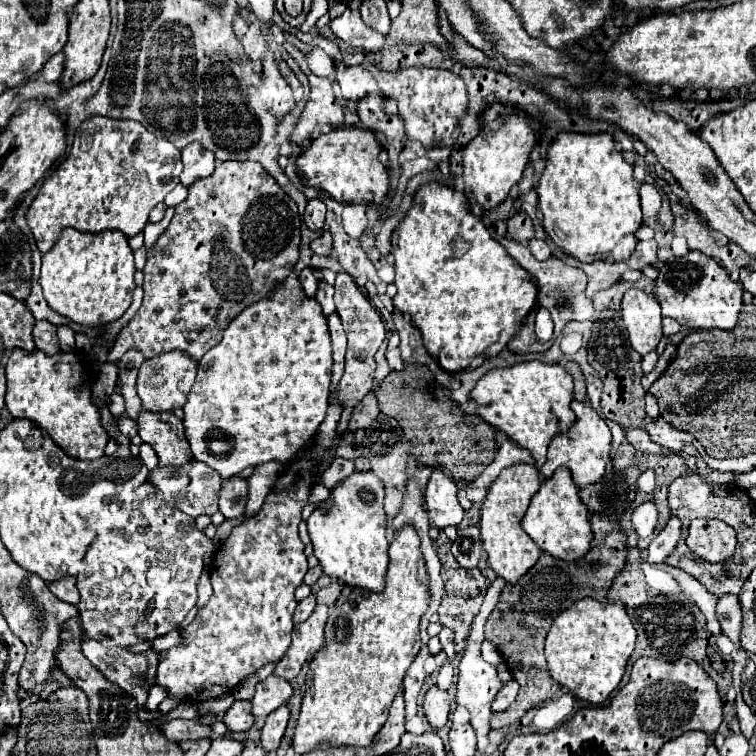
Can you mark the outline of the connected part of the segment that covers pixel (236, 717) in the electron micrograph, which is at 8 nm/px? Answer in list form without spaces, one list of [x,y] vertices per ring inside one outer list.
[[[236,700],[226,710],[222,722],[230,732],[246,732],[254,724],[254,716],[250,712],[250,700]]]

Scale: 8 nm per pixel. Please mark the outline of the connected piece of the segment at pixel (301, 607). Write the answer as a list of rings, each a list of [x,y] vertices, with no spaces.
[[[310,594],[308,598],[304,598],[304,600],[298,604],[298,608],[296,608],[296,612],[294,612],[294,622],[304,622],[304,620],[314,612],[314,608],[316,608],[316,596]]]

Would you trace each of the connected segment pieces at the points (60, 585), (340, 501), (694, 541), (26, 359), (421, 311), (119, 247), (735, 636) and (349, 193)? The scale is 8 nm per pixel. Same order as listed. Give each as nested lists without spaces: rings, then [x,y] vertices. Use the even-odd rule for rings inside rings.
[[[64,576],[58,582],[50,582],[50,592],[62,600],[62,602],[70,602],[70,604],[78,604],[78,590],[76,590],[76,578],[74,576]]]
[[[354,472],[342,484],[330,490],[330,498],[308,518],[308,532],[322,572],[344,584],[360,586],[372,592],[384,590],[388,570],[388,540],[384,514],[384,486],[368,472]]]
[[[692,520],[686,538],[688,548],[711,563],[732,558],[736,548],[736,532],[722,520]]]
[[[14,348],[6,366],[6,408],[14,418],[28,418],[44,428],[66,454],[78,460],[96,460],[104,456],[108,432],[102,426],[100,408],[94,404],[92,398],[92,380],[94,374],[90,374],[88,362],[78,358],[76,352],[58,352],[54,356],[46,356],[46,352],[38,352],[38,348],[34,352]]]
[[[436,182],[422,186],[414,196],[414,206],[392,234],[392,254],[396,258],[394,284],[398,286],[394,308],[410,316],[422,332],[426,350],[448,372],[474,370],[484,360],[498,356],[536,304],[536,280],[516,260],[510,260],[510,254],[490,236],[482,218],[470,212],[460,190]]]
[[[66,228],[50,252],[42,256],[40,286],[52,310],[84,326],[104,326],[118,320],[132,302],[134,256],[122,232],[106,230],[100,234]]]
[[[734,594],[720,596],[716,604],[718,622],[722,626],[722,632],[740,648],[740,630],[742,630],[742,614],[740,614],[740,602]]]
[[[338,128],[320,138],[312,140],[310,146],[300,154],[298,168],[306,176],[310,186],[324,190],[340,204],[378,204],[382,206],[388,190],[388,170],[380,162],[382,146],[374,132],[362,128]]]

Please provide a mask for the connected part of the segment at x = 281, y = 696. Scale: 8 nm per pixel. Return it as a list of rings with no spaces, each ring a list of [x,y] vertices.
[[[268,676],[266,680],[258,682],[256,694],[252,698],[252,712],[254,712],[256,720],[264,720],[278,706],[286,704],[290,694],[292,694],[292,686],[290,686],[290,682],[286,682],[282,678]]]

